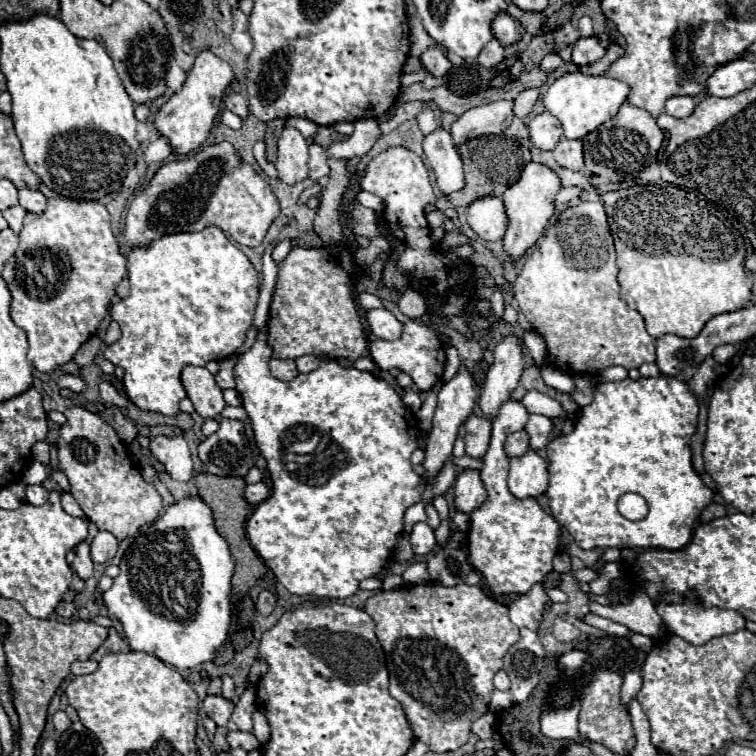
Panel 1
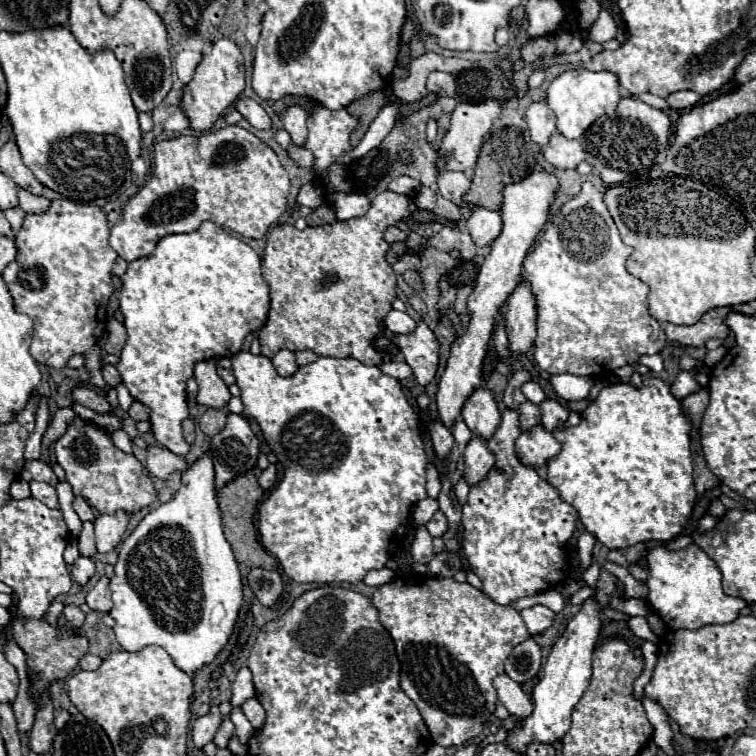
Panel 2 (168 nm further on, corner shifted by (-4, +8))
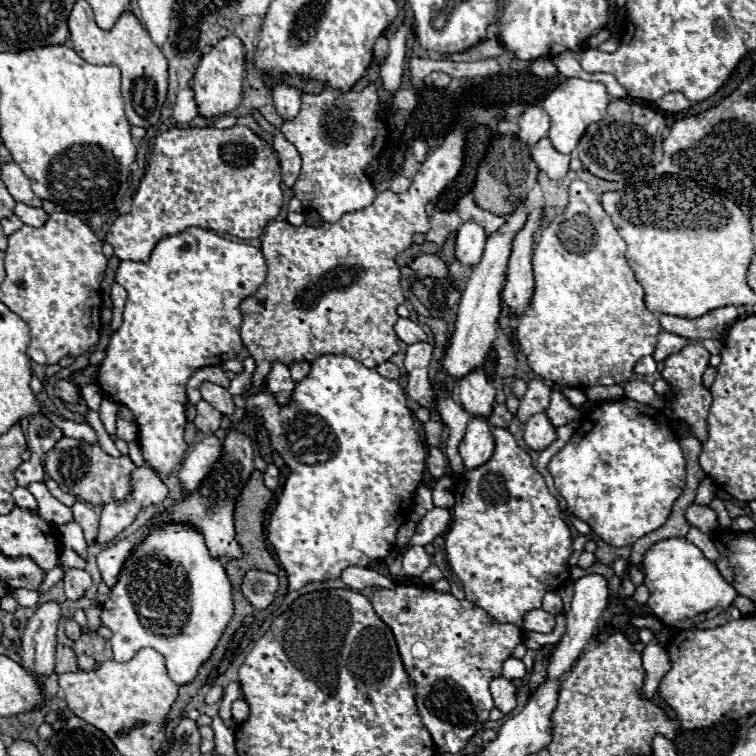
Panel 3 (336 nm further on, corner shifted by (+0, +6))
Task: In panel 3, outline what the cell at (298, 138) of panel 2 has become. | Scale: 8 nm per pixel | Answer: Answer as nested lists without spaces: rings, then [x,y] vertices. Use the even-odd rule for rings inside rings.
[[[276,86],[272,90],[276,112],[282,116],[282,120],[294,120],[300,112],[300,92],[290,86]]]

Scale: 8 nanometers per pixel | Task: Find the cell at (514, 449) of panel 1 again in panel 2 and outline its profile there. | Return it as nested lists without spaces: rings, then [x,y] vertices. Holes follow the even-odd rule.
[[[526,400],[524,404],[520,404],[518,414],[520,414],[520,428],[524,432],[530,430],[532,426],[540,424],[540,404],[534,404],[534,402]]]

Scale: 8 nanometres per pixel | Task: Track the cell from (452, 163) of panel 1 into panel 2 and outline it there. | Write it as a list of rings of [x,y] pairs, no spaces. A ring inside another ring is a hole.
[[[438,160],[438,188],[440,194],[456,206],[468,206],[462,198],[470,188],[470,178],[464,172],[446,172],[442,168],[442,160]]]

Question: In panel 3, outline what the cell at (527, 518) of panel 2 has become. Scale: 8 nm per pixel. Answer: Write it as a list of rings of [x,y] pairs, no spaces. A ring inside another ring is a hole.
[[[492,426],[492,436],[496,442],[492,458],[476,470],[466,470],[454,486],[456,504],[452,508],[452,524],[444,536],[446,556],[464,584],[466,600],[484,608],[500,622],[522,626],[524,614],[540,608],[546,592],[558,590],[570,580],[568,558],[572,554],[572,538],[556,496],[548,492],[544,478],[532,466],[528,452],[518,446],[514,434],[508,428]]]

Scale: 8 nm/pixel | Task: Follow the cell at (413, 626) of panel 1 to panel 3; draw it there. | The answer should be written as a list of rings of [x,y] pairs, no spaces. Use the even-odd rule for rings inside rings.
[[[398,584],[392,590],[380,588],[372,596],[372,606],[396,638],[404,668],[416,686],[416,704],[420,718],[428,728],[436,748],[440,752],[460,752],[476,732],[484,730],[488,714],[494,708],[488,686],[494,678],[502,676],[504,660],[510,658],[514,648],[522,642],[522,630],[514,624],[498,622],[470,600],[458,600],[450,592],[436,592],[432,586]]]

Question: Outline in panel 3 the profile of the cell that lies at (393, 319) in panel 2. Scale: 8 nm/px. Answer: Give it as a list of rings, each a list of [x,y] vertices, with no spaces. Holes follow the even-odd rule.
[[[398,318],[398,322],[394,324],[394,330],[396,330],[398,338],[404,340],[406,344],[414,344],[414,342],[420,342],[420,340],[428,340],[426,334],[424,334],[424,330],[416,322],[412,322],[408,318]]]

